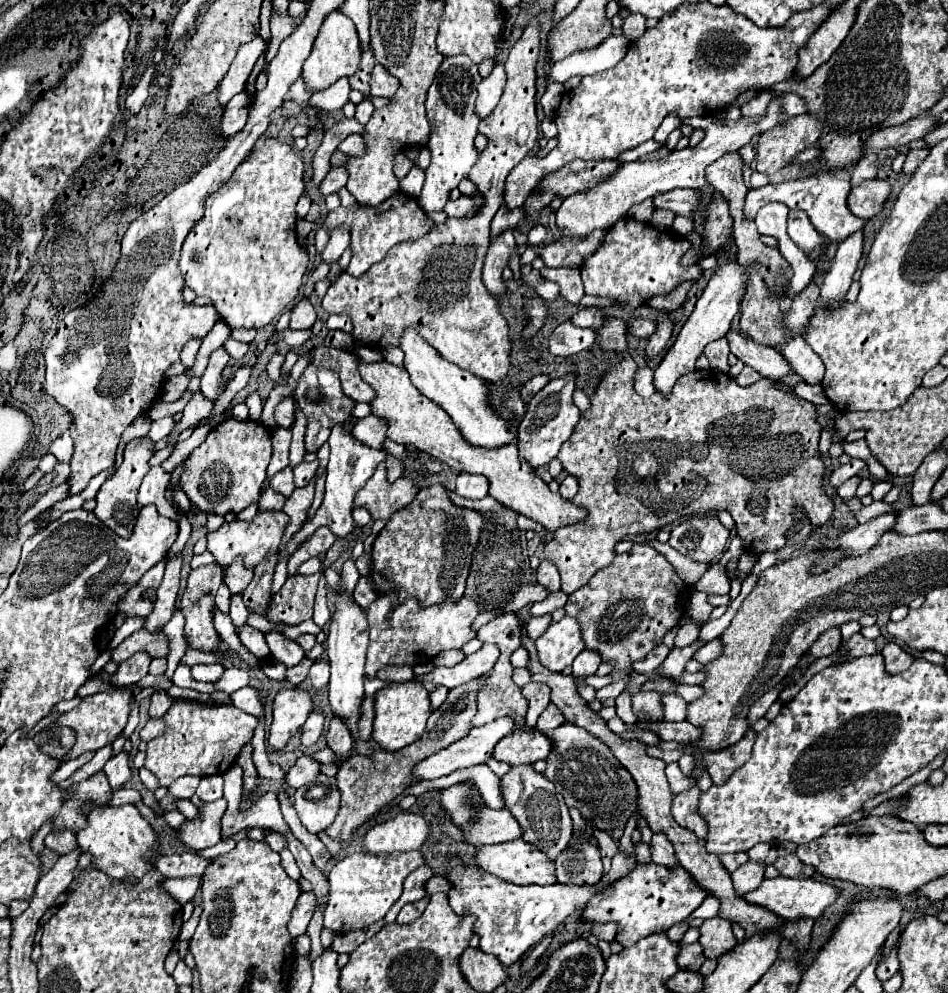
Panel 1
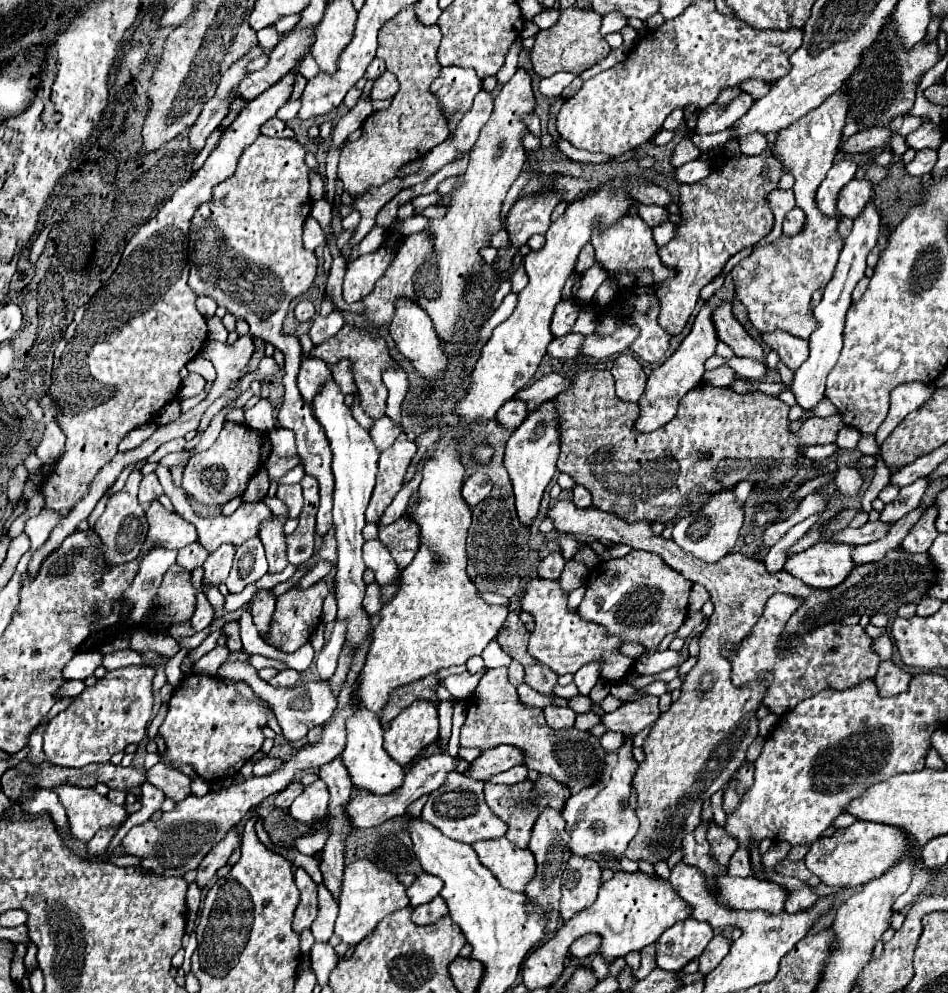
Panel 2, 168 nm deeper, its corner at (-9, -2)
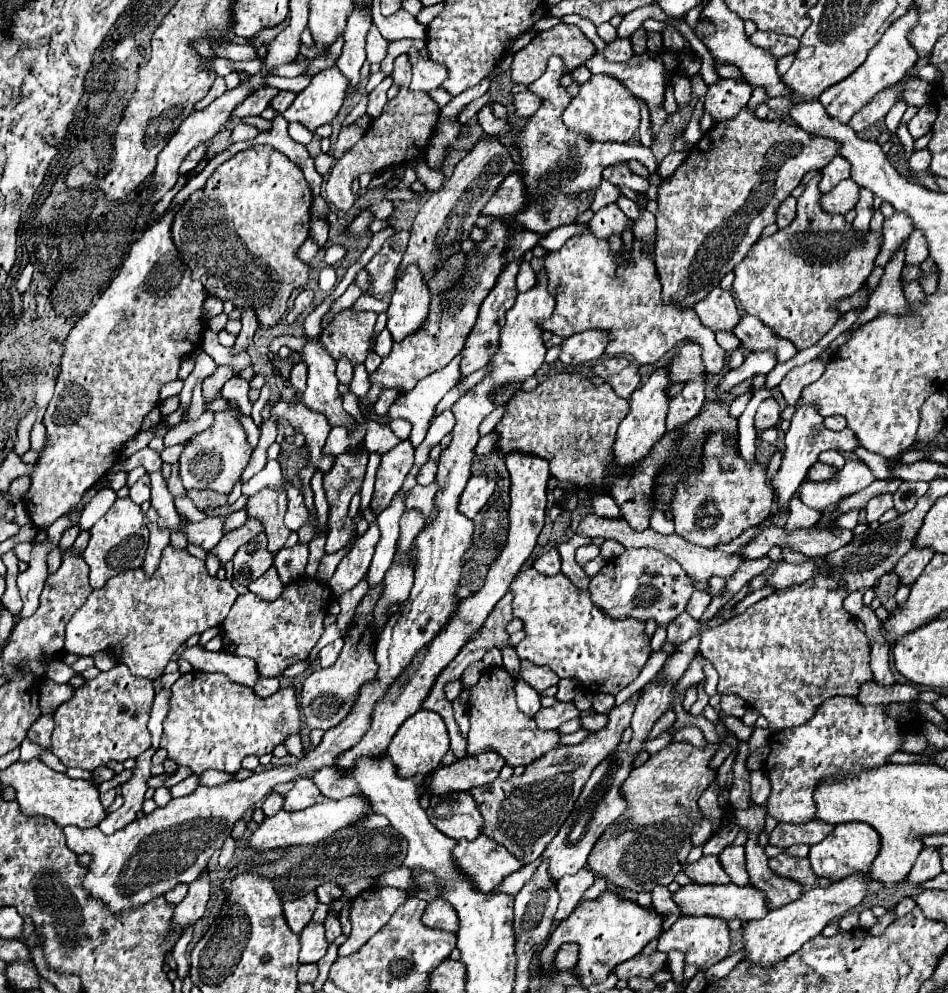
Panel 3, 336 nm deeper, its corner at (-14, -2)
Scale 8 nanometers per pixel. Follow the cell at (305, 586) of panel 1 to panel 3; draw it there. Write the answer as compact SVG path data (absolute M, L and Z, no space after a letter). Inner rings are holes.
M311 577L289 583L285 593L275 601L263 601L253 593L239 595L221 625L223 651L255 659L261 677L279 677L289 665L305 661L309 651L317 645L331 599L331 589Z

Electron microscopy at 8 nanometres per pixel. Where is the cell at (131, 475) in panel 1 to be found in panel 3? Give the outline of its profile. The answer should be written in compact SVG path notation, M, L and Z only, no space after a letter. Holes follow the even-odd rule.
M129 497L117 499L113 507L91 527L91 539L89 539L87 549L83 551L85 563L91 569L89 573L91 587L99 589L115 575L125 573L129 569L139 569L143 563L147 545L149 545L149 529L147 529L141 507L131 503Z

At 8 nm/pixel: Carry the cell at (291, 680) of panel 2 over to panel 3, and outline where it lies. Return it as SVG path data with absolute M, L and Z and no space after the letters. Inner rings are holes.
M267 677L267 679L259 679L253 687L253 691L259 695L259 697L269 697L273 695L275 691L279 689L279 677Z

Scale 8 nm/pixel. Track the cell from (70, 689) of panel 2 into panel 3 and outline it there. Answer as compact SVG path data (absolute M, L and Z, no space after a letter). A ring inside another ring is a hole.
M51 679L43 681L41 699L39 699L43 713L55 713L61 703L65 703L67 699L73 697L73 693L75 693L75 689L71 685L59 685Z

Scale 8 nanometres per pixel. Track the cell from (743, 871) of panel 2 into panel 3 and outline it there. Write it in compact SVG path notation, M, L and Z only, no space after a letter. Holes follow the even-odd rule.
M725 847L719 861L735 885L743 887L749 883L749 875L745 871L745 847Z

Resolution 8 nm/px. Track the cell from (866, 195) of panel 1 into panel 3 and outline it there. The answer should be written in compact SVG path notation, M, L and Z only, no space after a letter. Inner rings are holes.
M845 179L831 193L821 195L821 207L827 213L845 215L851 209L855 209L855 203L859 201L859 191L861 191L861 187L853 179Z

